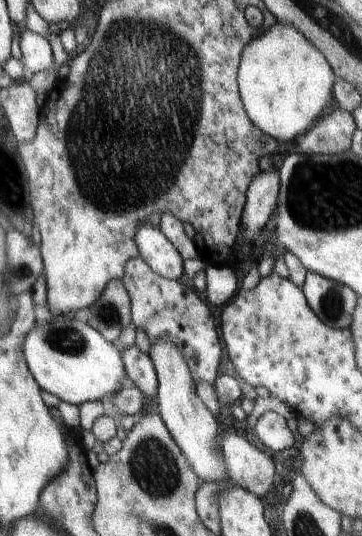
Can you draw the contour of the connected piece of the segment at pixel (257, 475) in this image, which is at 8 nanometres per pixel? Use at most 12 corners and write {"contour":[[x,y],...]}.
{"contour":[[236,433],[221,440],[231,482],[261,500],[276,466]]}

